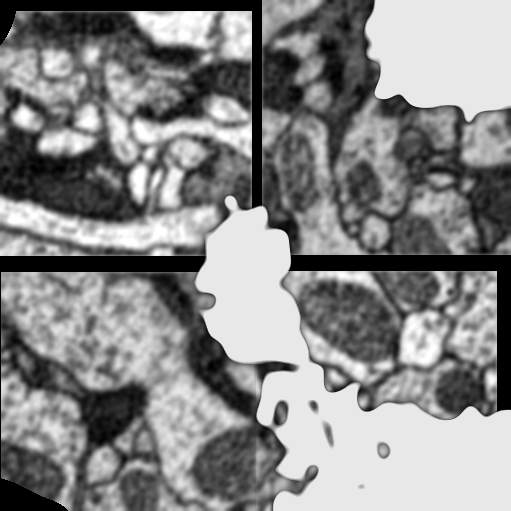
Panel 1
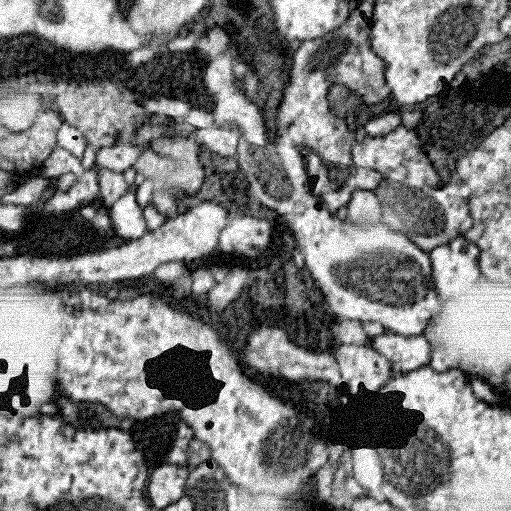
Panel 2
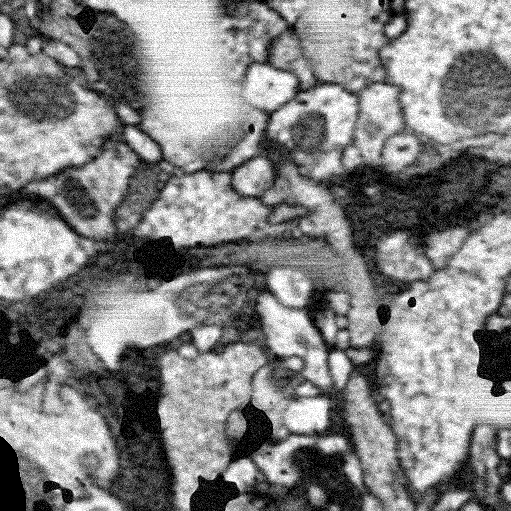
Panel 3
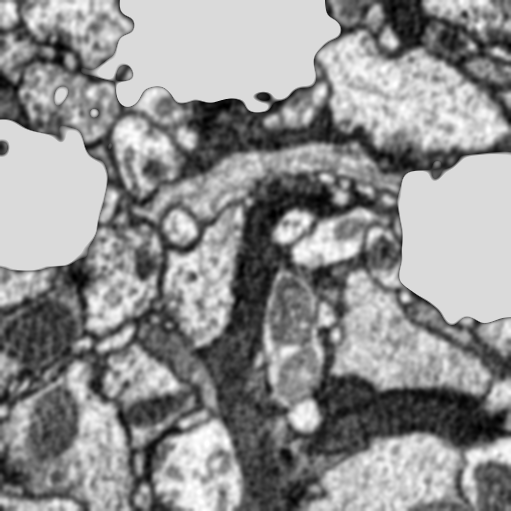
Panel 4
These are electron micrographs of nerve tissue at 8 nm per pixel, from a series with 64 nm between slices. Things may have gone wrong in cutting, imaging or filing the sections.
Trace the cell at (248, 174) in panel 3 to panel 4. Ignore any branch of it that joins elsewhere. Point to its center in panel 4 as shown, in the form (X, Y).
(179, 229)

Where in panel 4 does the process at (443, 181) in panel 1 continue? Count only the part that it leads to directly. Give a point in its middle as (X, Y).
(117, 340)

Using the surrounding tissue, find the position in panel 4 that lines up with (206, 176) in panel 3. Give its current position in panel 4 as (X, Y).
(170, 279)

